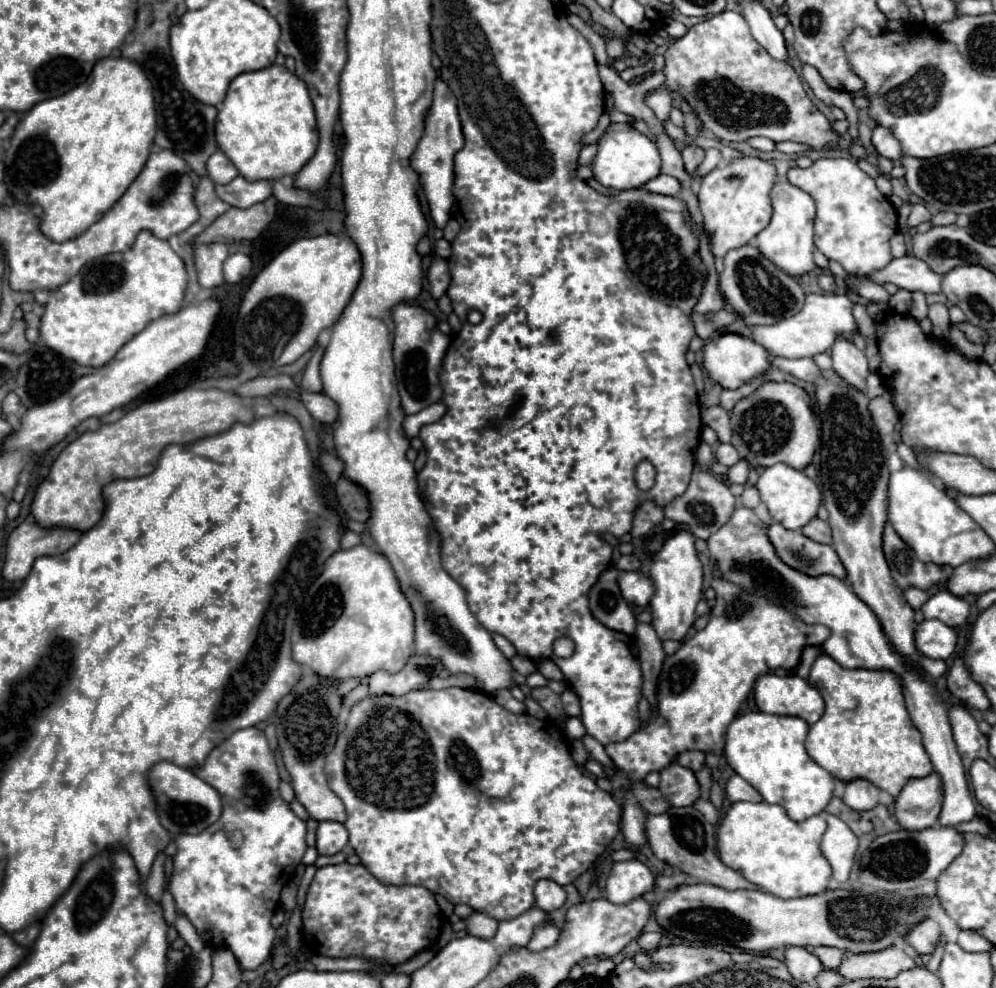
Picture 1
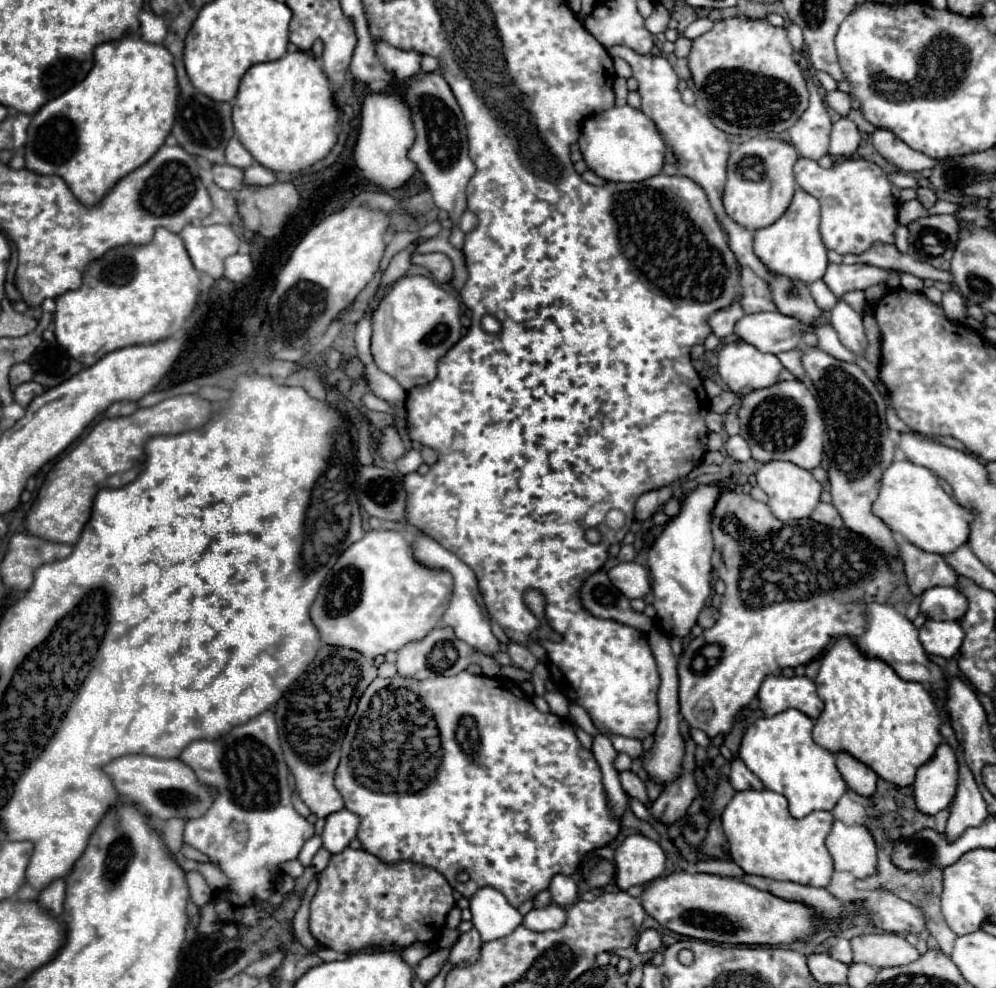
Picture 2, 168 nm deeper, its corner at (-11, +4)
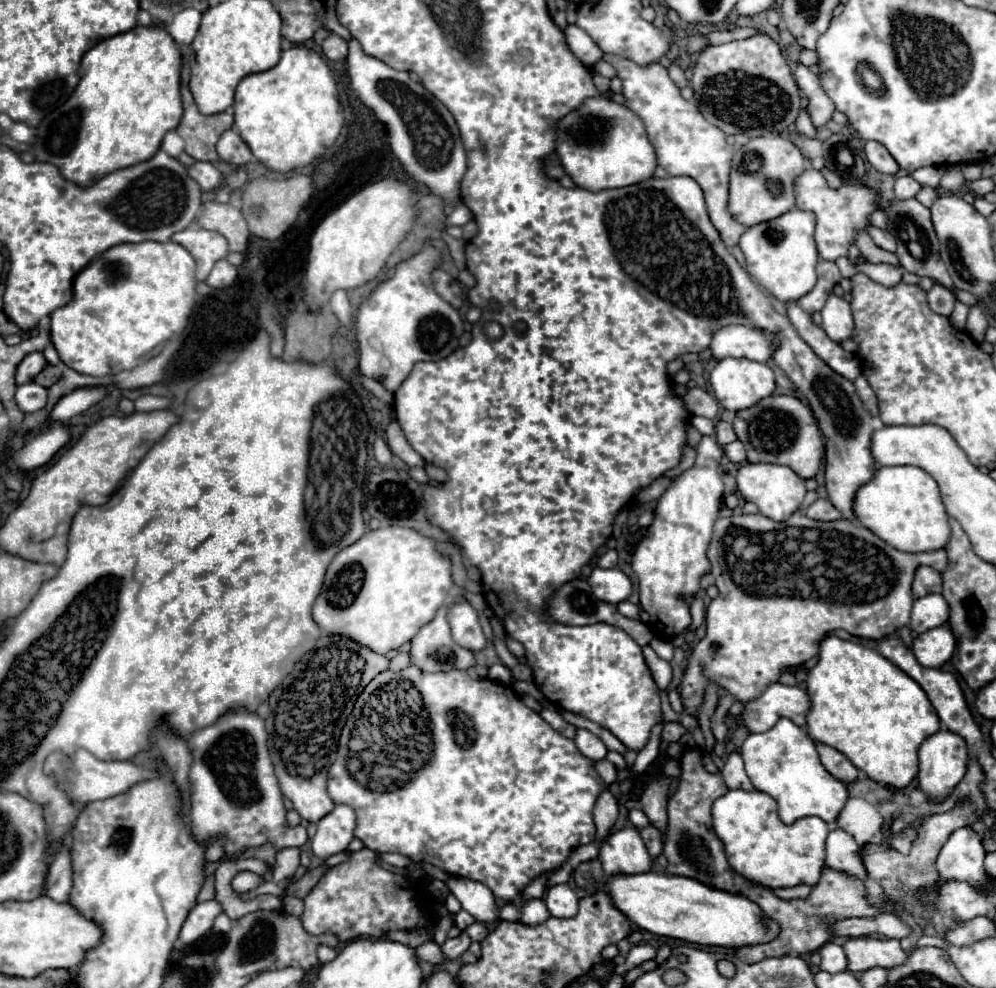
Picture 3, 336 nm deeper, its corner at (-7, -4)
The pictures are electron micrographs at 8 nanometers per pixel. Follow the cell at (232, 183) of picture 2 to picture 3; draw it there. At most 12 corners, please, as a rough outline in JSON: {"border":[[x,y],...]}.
{"border":[[195,162],[189,174],[203,192],[223,184],[223,174],[209,162]]}

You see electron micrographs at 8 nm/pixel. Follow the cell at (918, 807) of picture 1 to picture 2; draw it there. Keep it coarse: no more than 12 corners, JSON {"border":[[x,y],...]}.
{"border":[[949,744],[915,776],[917,808],[937,814],[957,792],[959,764]]}

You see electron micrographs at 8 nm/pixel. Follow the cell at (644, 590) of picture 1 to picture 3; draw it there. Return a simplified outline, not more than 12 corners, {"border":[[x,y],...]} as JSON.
{"border":[[595,568],[587,578],[593,594],[619,604],[633,592],[619,568]]}

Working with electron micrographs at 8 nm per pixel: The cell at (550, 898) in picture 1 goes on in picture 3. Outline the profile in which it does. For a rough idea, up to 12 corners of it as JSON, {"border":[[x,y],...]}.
{"border":[[569,884],[547,890],[545,904],[555,918],[577,914],[577,896]]}

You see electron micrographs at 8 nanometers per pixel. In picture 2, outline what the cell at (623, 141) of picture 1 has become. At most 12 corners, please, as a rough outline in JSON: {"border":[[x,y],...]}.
{"border":[[629,104],[587,116],[579,146],[607,182],[659,174],[655,122]]}

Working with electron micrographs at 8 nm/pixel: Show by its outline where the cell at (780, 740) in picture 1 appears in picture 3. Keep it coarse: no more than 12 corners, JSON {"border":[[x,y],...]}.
{"border":[[789,718],[741,756],[779,818],[833,822],[849,798]]}

